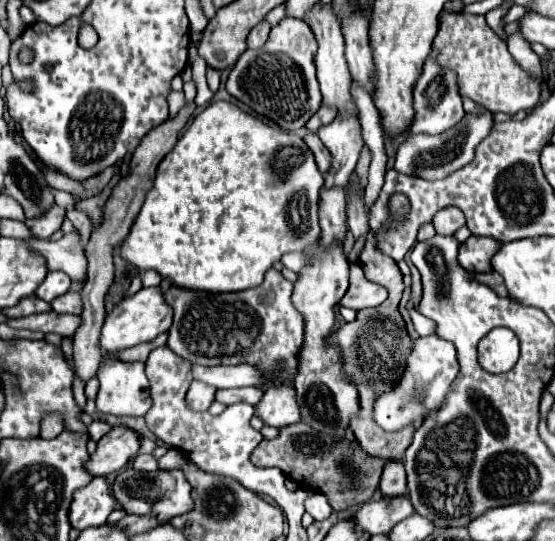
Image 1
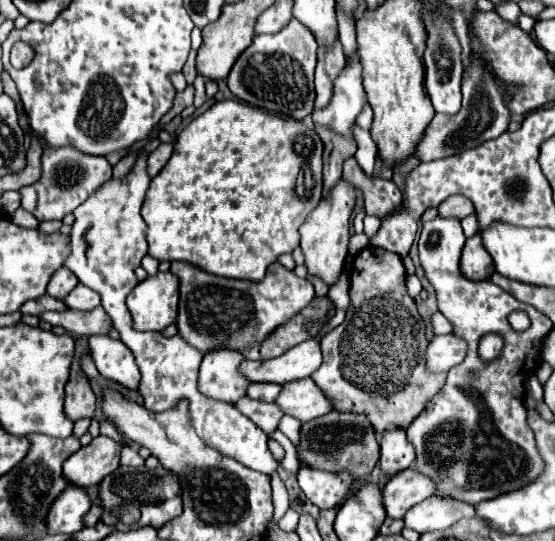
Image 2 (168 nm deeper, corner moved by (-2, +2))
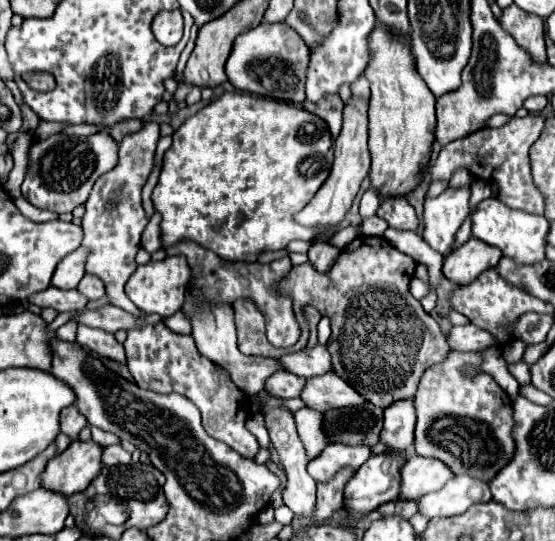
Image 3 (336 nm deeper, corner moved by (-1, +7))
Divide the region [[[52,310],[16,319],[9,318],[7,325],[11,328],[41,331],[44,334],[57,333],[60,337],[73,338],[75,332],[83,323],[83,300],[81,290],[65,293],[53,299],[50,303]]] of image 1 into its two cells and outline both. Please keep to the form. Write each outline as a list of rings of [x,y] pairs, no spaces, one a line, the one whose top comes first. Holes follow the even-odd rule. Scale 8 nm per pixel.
[[[78,290],[65,293],[57,299],[53,299],[50,306],[56,313],[81,315],[83,310],[82,292]]]
[[[51,310],[45,313],[37,313],[16,319],[9,318],[7,325],[11,328],[29,329],[29,331],[41,331],[44,334],[57,333],[60,337],[73,338],[75,332],[83,323],[81,315],[61,314]]]

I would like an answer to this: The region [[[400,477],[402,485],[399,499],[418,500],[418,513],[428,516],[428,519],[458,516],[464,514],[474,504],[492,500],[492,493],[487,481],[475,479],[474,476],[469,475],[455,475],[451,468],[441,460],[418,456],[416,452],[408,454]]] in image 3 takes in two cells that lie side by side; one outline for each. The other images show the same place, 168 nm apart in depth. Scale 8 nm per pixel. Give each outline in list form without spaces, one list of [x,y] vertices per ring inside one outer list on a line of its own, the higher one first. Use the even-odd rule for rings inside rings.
[[[409,453],[400,477],[402,485],[399,499],[418,500],[422,496],[443,488],[455,474],[441,460]]]
[[[455,475],[443,488],[418,498],[418,513],[436,517],[464,514],[474,504],[490,502],[492,493],[487,481],[469,475]]]

